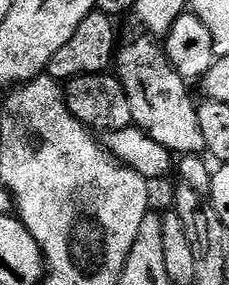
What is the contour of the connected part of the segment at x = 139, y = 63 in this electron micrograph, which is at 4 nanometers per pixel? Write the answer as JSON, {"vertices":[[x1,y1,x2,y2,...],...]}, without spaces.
{"vertices":[[141,34,138,40,133,40,130,44,122,43,115,57,115,75,123,90,127,90,127,103,131,106,131,118,136,127,142,128,152,140,159,142,159,146,172,152,174,157,200,156,205,152,203,129,199,127,197,113,198,101,193,100,189,93,190,85,175,70,175,66,171,66,164,47,156,39]]}

